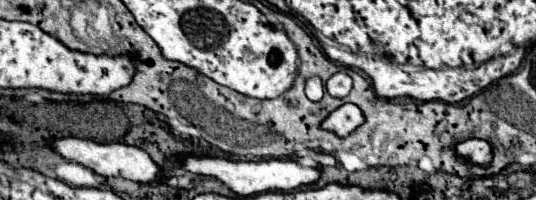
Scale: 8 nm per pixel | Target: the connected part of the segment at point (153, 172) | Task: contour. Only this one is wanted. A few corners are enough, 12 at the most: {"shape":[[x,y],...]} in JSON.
{"shape":[[51,139],[61,157],[103,177],[157,183],[161,169],[139,147]]}

